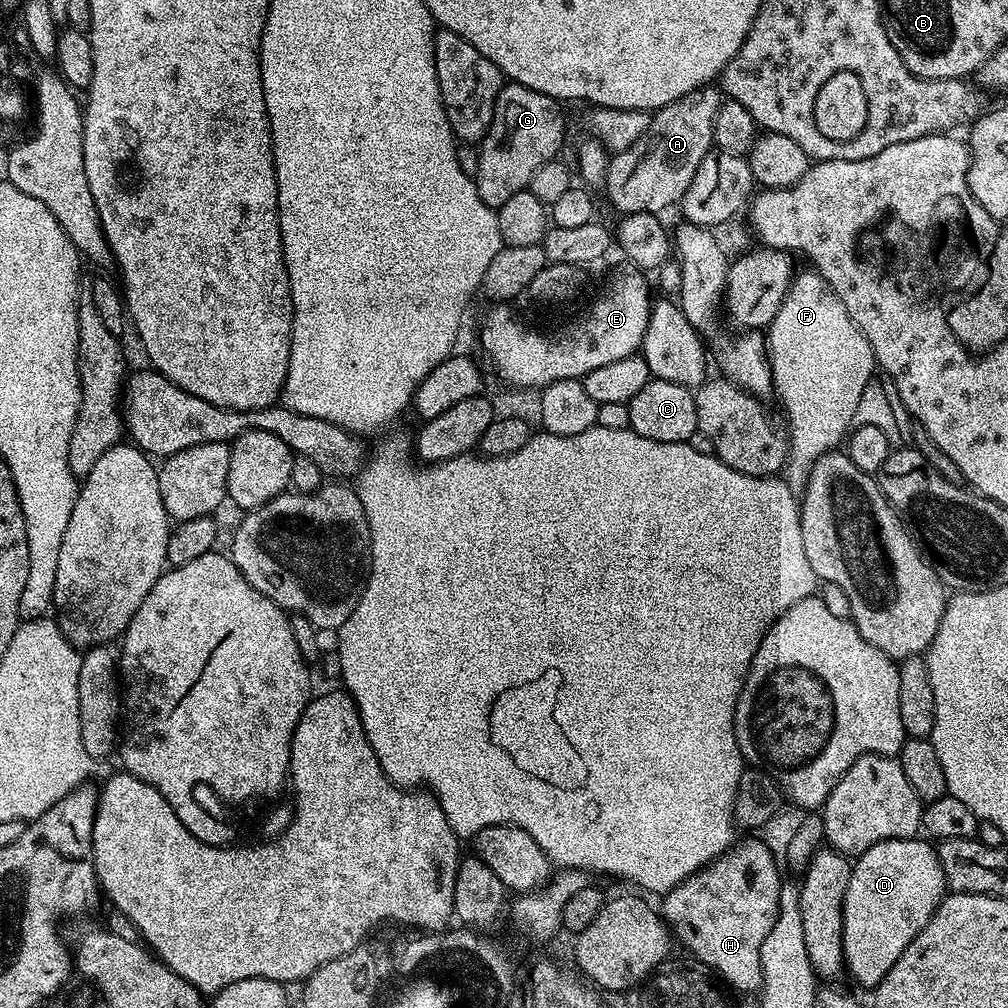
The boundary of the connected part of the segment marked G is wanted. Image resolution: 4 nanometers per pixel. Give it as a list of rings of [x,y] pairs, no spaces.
[[[508,82],[500,89],[494,106],[494,118],[484,139],[478,144],[480,157],[474,177],[478,194],[482,194],[482,202],[486,202],[486,206],[500,209],[507,200],[514,198],[514,194],[527,189],[530,178],[534,178],[534,170],[538,170],[538,166],[561,155],[560,147],[564,144],[564,116],[560,113],[560,108],[561,105],[552,96],[542,94],[538,90],[530,90],[521,84]]]

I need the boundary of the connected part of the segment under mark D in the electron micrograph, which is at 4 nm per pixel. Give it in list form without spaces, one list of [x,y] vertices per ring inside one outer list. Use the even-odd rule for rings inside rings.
[[[927,839],[883,840],[870,850],[855,857],[852,864],[850,882],[846,886],[844,899],[844,925],[842,926],[842,942],[844,943],[844,962],[849,972],[862,987],[875,989],[876,985],[890,974],[890,966],[898,962],[902,950],[914,942],[914,938],[930,922],[934,910],[943,902],[946,895],[944,871],[935,847]]]

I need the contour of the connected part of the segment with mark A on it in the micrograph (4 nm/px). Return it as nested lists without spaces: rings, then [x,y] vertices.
[[[716,86],[690,90],[664,108],[655,109],[650,126],[630,150],[615,153],[608,161],[608,196],[620,214],[629,212],[663,213],[663,208],[683,201],[702,158],[714,148],[714,126],[725,97]]]

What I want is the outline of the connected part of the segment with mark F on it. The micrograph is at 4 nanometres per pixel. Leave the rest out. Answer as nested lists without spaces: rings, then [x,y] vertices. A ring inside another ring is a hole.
[[[807,270],[793,279],[791,286],[788,287],[787,294],[784,295],[782,306],[778,310],[778,314],[768,325],[766,329],[766,343],[768,346],[768,361],[772,364],[772,387],[775,395],[780,395],[784,399],[784,412],[788,415],[788,424],[792,429],[787,429],[786,435],[788,437],[788,463],[782,469],[782,479],[790,486],[790,490],[796,497],[803,497],[807,490],[810,476],[814,470],[814,466],[821,460],[827,452],[839,449],[842,441],[847,437],[850,429],[853,427],[852,419],[854,418],[854,410],[857,409],[858,400],[862,395],[862,390],[865,389],[866,384],[874,379],[874,372],[872,368],[877,367],[876,357],[872,354],[872,347],[870,342],[861,332],[856,329],[856,324],[850,318],[850,314],[846,310],[846,306],[838,298],[838,294],[834,294],[834,290],[828,283],[820,277],[819,272],[815,270]]]

